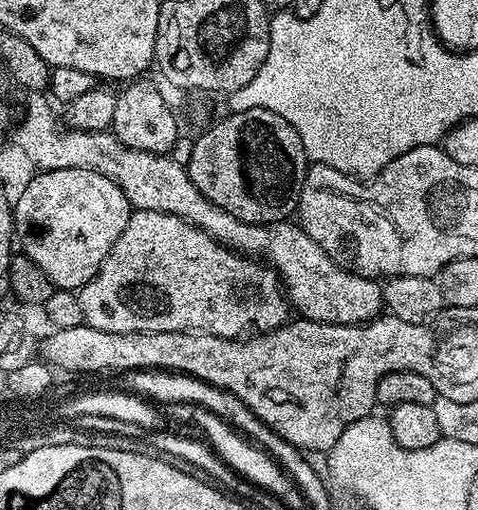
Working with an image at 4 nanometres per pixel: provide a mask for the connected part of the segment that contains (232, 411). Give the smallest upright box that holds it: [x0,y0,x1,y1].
[126,372,283,454]

